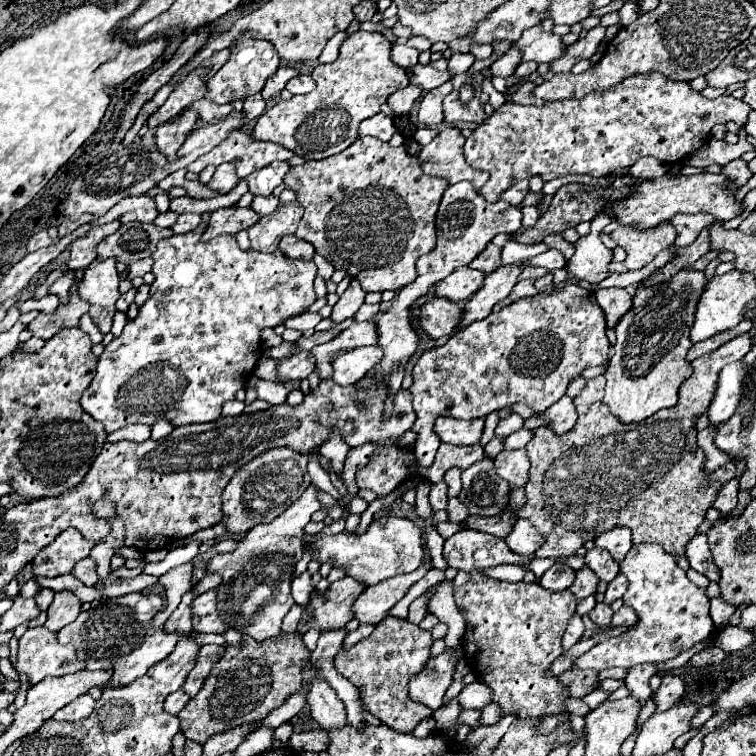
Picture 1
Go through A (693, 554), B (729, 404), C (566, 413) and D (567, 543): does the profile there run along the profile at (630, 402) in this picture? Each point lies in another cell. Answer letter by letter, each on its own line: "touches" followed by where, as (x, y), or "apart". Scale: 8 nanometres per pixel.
A: apart
B: apart
C: apart
D: touches (651, 414)

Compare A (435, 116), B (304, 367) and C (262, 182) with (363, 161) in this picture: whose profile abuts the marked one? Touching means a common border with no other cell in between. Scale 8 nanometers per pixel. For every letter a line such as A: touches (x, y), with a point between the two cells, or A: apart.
A: apart
B: apart
C: touches (286, 174)

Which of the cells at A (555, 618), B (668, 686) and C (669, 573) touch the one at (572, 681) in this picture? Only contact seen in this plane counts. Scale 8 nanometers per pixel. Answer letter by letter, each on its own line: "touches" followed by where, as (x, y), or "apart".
A: touches (564, 686)
B: apart
C: touches (583, 671)

